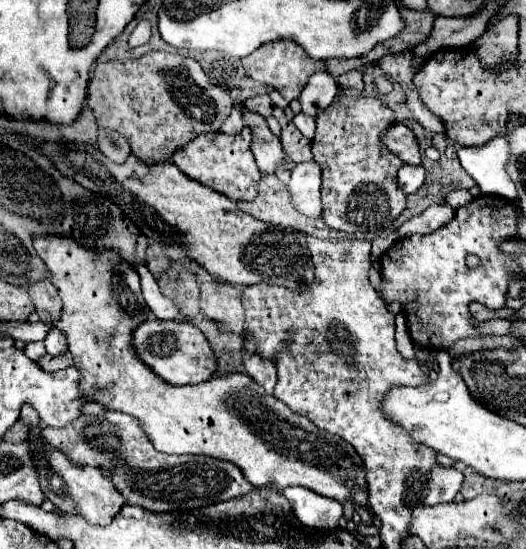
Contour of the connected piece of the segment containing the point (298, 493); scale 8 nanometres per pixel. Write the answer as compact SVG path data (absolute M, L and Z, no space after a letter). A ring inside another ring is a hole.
M286 487L282 495L292 503L292 511L298 523L310 529L336 531L342 517L342 505L332 499L324 499L306 487Z

